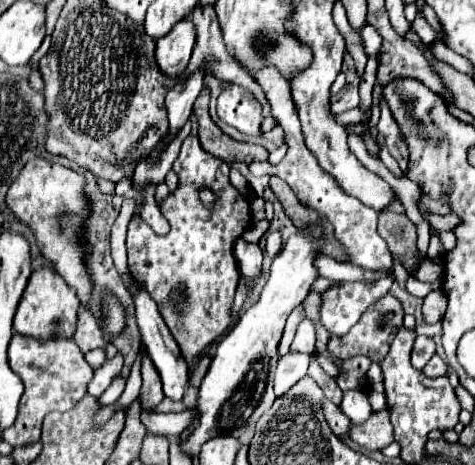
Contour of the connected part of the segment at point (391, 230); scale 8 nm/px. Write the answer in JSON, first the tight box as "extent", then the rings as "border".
{"extent":[379,212,419,272],"border":[[[397,212],[379,214],[379,234],[387,242],[393,260],[401,260],[407,272],[419,266],[417,256],[417,226]]]}

